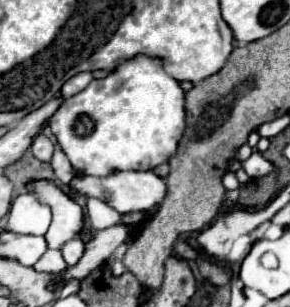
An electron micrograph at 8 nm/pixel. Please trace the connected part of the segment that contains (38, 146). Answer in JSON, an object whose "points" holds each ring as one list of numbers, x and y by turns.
{"points":[[39,133,37,137,35,137,35,141,33,141,33,145,31,145,31,149,33,149,33,155,39,159,39,161,51,161,51,157,53,157,53,141,47,137,47,135,43,135,43,133]]}

